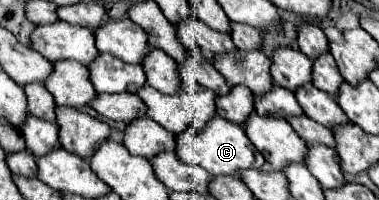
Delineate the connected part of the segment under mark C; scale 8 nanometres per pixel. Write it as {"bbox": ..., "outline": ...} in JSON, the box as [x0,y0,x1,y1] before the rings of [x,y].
{"bbox":[176,115,264,175],"outline":[[[214,115],[204,129],[186,129],[184,133],[176,135],[176,151],[182,161],[204,167],[210,175],[238,175],[240,169],[260,169],[264,165],[262,153],[254,149],[250,139],[246,137],[240,125],[226,121],[224,117]]]}

